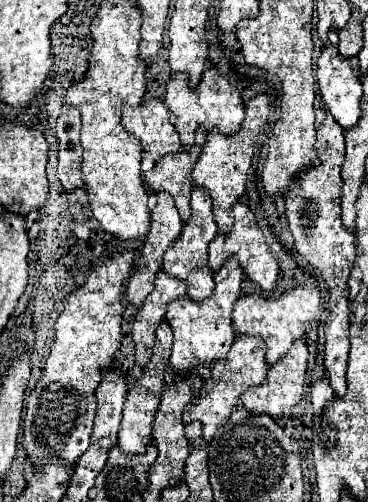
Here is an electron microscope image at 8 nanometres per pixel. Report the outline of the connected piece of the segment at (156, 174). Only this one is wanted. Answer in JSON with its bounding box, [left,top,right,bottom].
[144,131,206,223]

